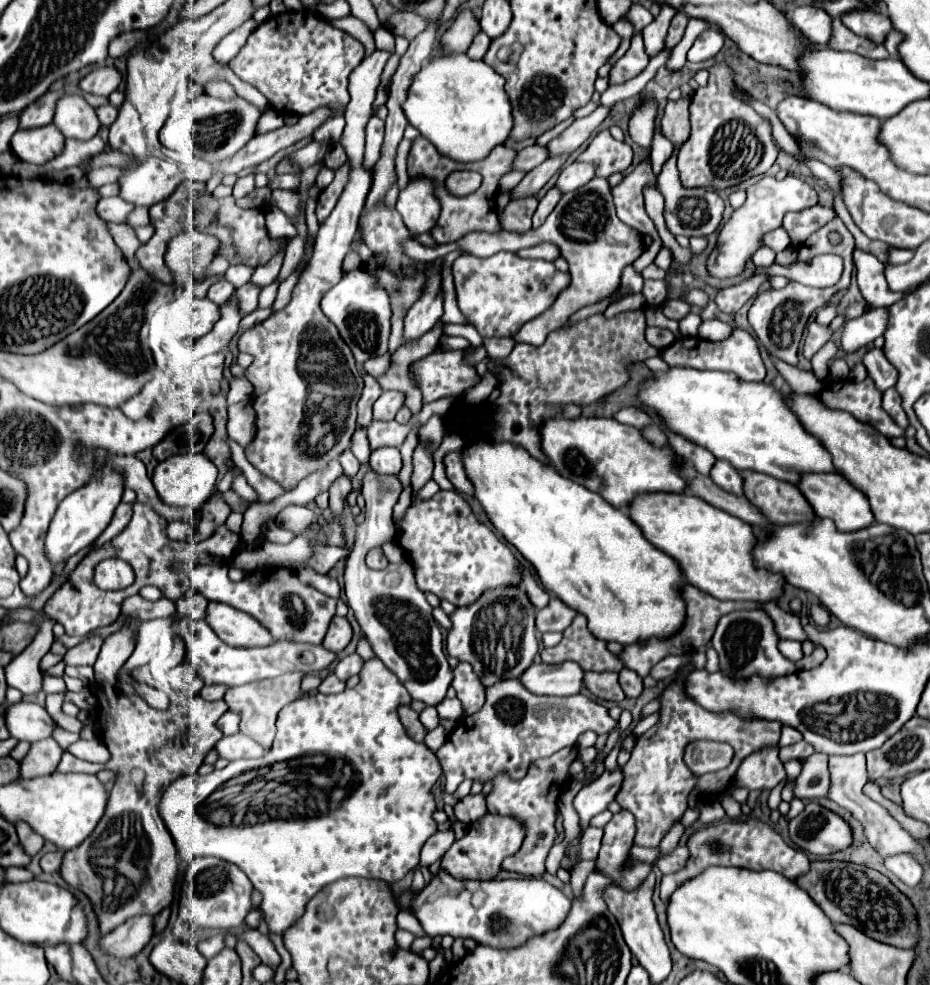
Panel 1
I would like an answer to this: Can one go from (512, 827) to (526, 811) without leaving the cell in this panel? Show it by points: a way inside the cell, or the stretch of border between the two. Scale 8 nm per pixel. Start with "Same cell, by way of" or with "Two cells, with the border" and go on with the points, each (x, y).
Two cells, with the border (487, 811), (514, 815), (526, 825), (526, 838), (524, 838), (522, 847), (515, 854), (504, 858), (501, 865), (502, 872)

